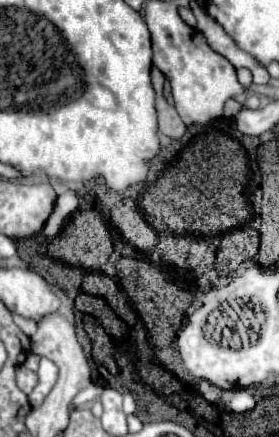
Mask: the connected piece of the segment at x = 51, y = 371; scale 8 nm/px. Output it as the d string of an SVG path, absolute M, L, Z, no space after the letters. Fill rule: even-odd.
M42 357L40 359L40 367L38 367L38 377L40 377L38 379L38 385L34 387L34 391L28 397L32 407L38 407L44 401L44 397L50 393L50 389L54 387L56 377L58 377L58 367L50 359Z

